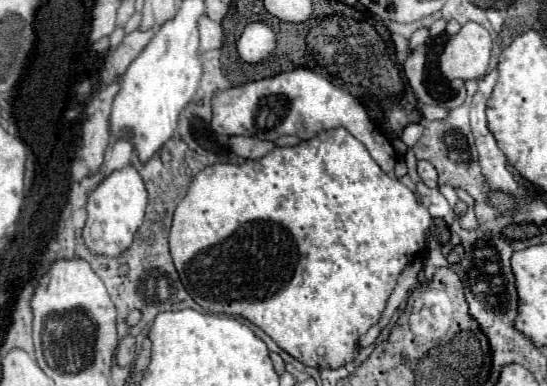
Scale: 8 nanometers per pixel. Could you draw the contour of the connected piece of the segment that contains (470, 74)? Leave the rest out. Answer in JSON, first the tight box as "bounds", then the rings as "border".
{"bounds":[439,22,491,80],"border":[[[467,22],[449,38],[439,58],[439,68],[445,78],[471,80],[483,78],[491,58],[491,34],[477,22]]]}

